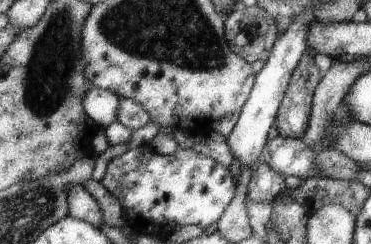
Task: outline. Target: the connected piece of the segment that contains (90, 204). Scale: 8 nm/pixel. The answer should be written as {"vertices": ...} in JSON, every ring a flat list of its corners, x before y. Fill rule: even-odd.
{"vertices":[[71,184,69,187,68,207,69,215,86,221,99,228,104,223,101,208,95,198,84,190,81,184]]}

